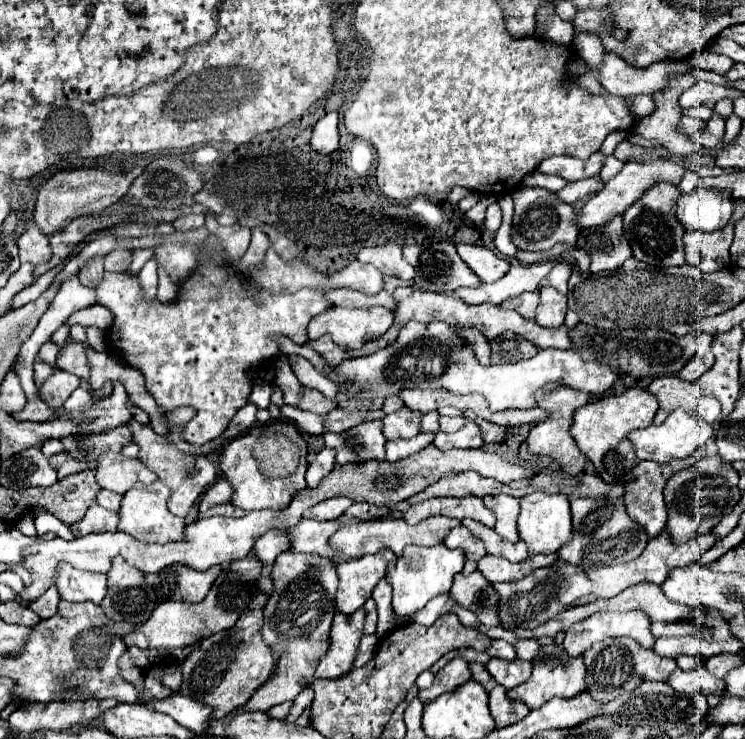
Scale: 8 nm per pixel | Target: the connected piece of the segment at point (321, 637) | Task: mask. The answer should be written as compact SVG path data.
M292 550L282 552L274 566L272 566L272 596L264 606L264 626L262 638L270 644L272 650L280 650L274 674L268 682L264 682L248 704L242 708L248 712L266 712L268 708L292 702L302 692L302 680L314 678L314 668L308 660L320 660L328 650L328 636L330 636L330 620L336 612L336 588L338 576L336 566L330 558L322 558L316 554L298 554Z

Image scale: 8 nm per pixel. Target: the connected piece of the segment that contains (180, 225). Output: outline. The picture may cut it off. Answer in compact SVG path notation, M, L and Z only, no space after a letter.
M196 214L182 216L182 218L174 220L176 232L188 232L188 230L194 230L194 228L200 228L200 226L204 226L204 216L196 216Z

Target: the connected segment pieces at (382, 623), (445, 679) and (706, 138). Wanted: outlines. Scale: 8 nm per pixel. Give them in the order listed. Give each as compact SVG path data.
M382 578L374 592L372 592L372 598L378 606L378 634L376 636L384 636L388 630L392 630L394 622L390 620L390 614L392 614L392 586L386 578Z
M452 658L436 676L434 676L434 682L430 688L426 690L420 690L418 698L428 704L432 702L436 696L448 692L448 690L454 690L458 686L462 686L464 682L468 682L472 676L470 676L470 668L468 668L468 662L464 658Z
M712 114L712 118L710 118L710 122L706 124L704 132L702 132L700 136L694 136L694 140L700 142L704 148L708 148L708 142L710 142L712 146L720 144L720 142L722 142L722 136L724 136L724 118L718 116L718 114Z

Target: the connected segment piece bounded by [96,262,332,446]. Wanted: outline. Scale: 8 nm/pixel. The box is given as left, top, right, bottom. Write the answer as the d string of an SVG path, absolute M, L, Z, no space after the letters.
M206 262L196 268L196 272L182 282L178 290L178 302L162 304L158 300L146 302L142 300L142 290L136 278L120 272L106 272L102 282L96 288L98 292L98 304L106 306L114 314L112 330L108 330L108 350L118 352L128 364L134 368L140 368L146 378L146 390L152 394L152 398L158 404L158 410L162 416L168 412L182 408L182 406L194 406L196 416L184 424L180 436L190 444L206 444L214 438L218 438L232 416L248 402L252 384L254 384L254 368L260 368L268 360L272 360L278 352L278 344L274 342L274 334L288 336L290 340L306 342L306 326L312 320L312 316L324 312L324 308L330 308L328 300L324 300L324 292L302 288L294 294L270 294L266 290L260 290L260 304L252 300L252 294L248 292L246 284L240 282L240 274L230 274L224 266L206 268Z

